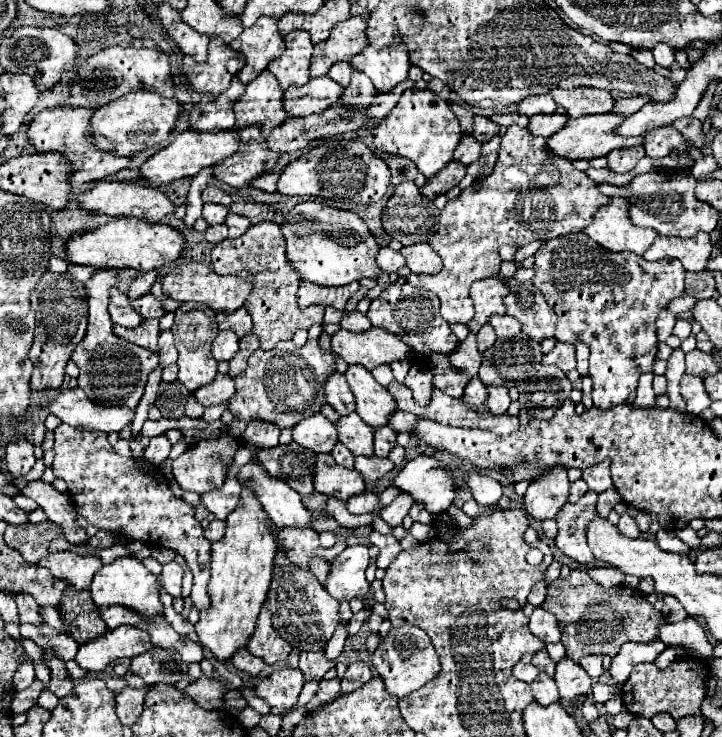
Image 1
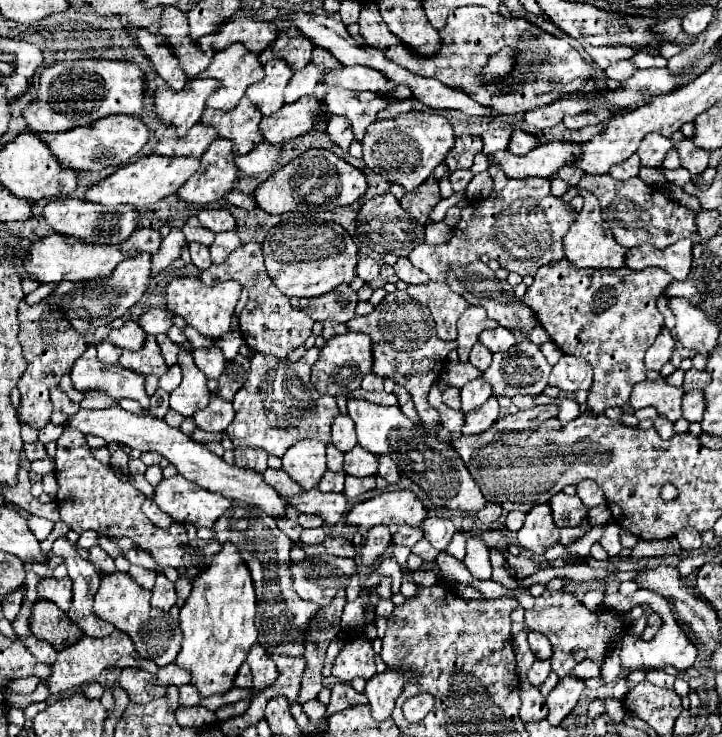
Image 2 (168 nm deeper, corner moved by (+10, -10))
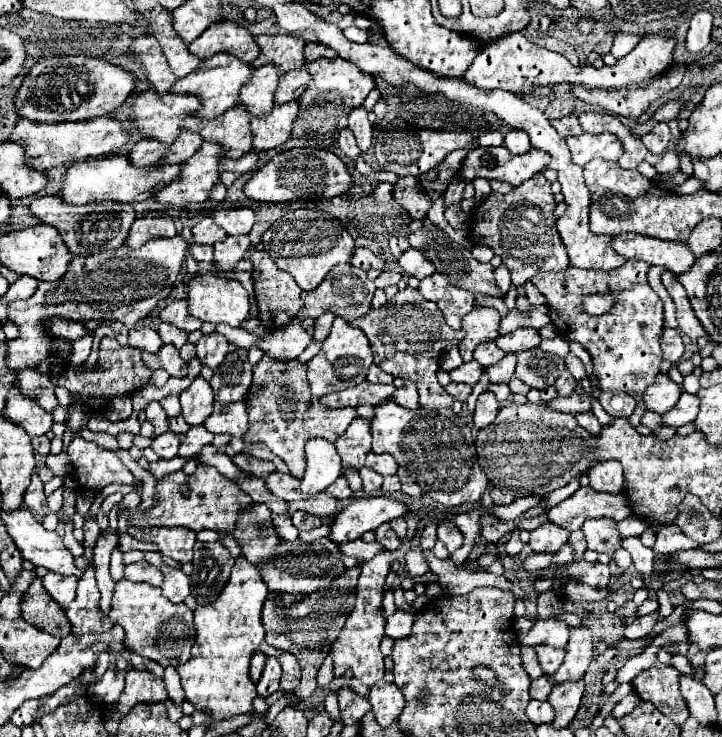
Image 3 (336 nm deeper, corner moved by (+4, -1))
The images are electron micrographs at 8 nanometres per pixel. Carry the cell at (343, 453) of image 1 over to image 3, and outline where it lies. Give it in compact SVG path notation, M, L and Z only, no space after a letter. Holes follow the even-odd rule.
M340 475L340 477L334 481L334 485L330 485L326 491L328 491L330 495L338 497L338 499L348 499L348 497L352 497L352 489L350 489L350 485L348 485L348 481L346 481L344 475Z

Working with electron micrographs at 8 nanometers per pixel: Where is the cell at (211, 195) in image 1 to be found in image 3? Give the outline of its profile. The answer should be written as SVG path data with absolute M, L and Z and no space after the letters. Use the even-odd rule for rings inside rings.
M250 207L236 209L216 209L212 213L216 225L220 225L228 235L246 235L254 225L254 211Z

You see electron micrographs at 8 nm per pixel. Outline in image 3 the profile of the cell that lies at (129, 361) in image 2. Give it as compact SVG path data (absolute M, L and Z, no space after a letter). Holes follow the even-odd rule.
M162 345L158 353L142 353L142 361L148 369L166 369L172 377L186 375L186 363L174 345Z

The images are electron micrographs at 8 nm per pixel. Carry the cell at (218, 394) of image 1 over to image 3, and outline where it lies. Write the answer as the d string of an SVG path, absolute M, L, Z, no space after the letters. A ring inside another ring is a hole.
M214 403L212 415L206 417L204 427L212 433L228 433L232 437L242 437L248 429L248 415L244 403Z

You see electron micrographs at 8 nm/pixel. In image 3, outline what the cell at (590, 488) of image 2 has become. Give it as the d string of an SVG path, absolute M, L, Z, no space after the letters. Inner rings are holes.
M604 461L600 465L594 465L588 471L590 487L602 493L620 493L624 487L624 479L620 473L620 463L616 461Z

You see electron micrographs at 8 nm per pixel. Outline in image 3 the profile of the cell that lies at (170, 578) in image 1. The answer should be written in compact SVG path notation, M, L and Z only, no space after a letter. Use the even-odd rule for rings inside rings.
M168 565L162 567L164 583L162 583L162 595L168 597L172 603L180 603L190 595L190 579L182 573L182 569L172 569Z

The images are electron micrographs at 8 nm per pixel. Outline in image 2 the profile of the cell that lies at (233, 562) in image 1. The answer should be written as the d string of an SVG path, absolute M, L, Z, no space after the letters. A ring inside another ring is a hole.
M226 542L222 552L214 556L214 564L192 582L192 592L180 608L184 640L176 664L190 672L190 684L196 686L202 698L226 694L234 686L238 668L246 660L250 648L258 644L254 610L256 596L250 572L240 560L236 546Z

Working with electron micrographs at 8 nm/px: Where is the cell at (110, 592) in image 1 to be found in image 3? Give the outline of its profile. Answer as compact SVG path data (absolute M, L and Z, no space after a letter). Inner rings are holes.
M128 579L116 581L112 593L112 609L110 619L124 627L126 631L126 647L146 659L158 661L160 665L178 665L190 657L190 647L194 641L194 621L192 611L184 603L170 603L158 587L148 583L134 583Z

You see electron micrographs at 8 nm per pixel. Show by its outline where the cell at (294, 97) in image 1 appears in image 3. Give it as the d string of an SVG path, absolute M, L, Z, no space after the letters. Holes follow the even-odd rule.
M288 101L274 105L274 111L268 117L254 117L252 119L252 133L254 141L252 147L256 151L266 151L272 147L280 147L292 135L292 125L298 117L300 103Z

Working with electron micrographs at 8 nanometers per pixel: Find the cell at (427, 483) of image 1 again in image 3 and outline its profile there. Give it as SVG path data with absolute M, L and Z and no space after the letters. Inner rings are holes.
M362 497L352 501L332 521L330 539L344 543L362 537L366 531L374 531L378 525L408 515L408 507L394 497Z

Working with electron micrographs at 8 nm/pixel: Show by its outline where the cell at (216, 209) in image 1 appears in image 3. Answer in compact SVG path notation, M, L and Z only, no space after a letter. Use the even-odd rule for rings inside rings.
M208 215L202 217L192 227L192 233L194 233L194 241L202 243L202 245L214 245L216 241L224 241L224 237L226 237L224 229L220 229Z

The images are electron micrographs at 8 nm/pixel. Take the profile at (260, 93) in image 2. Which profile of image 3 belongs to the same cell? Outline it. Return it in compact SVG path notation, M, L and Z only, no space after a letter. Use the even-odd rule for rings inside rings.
M262 65L256 69L252 81L240 93L240 105L244 105L254 117L266 117L274 109L274 91L278 87L280 73L276 65Z

